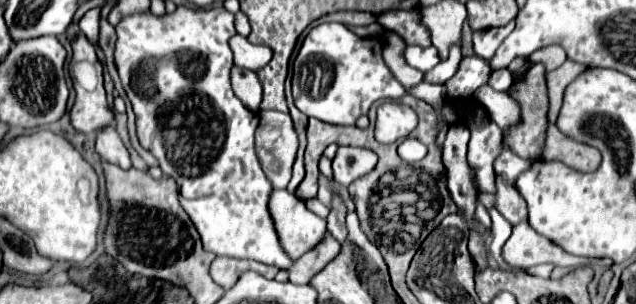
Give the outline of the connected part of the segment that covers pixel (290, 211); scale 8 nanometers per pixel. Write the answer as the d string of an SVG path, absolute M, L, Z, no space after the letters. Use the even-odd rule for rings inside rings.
M273 191L269 211L279 241L291 259L299 259L311 251L327 235L327 221L311 213L305 203L289 191Z

